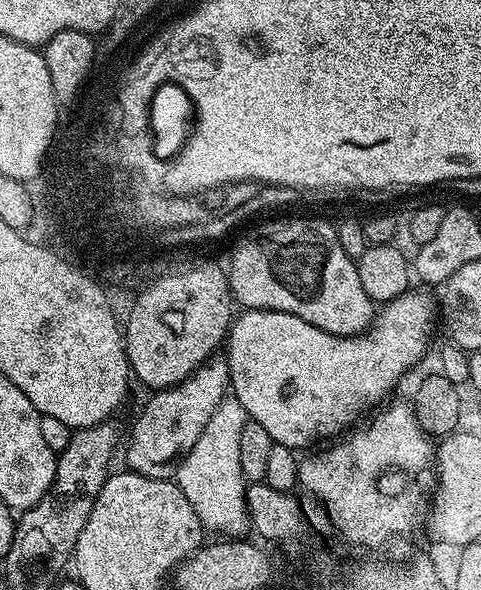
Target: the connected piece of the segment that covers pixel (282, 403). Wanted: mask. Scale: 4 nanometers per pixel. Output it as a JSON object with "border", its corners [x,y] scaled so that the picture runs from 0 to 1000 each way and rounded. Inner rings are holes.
{"border":[[[863,492],[838,495],[827,505],[796,517],[794,529],[798,536],[784,534],[775,541],[763,566],[696,569],[644,553],[644,546],[611,532],[563,529],[551,522],[501,527],[501,536],[497,531],[484,541],[470,571],[480,669],[507,690],[518,712],[549,724],[568,753],[626,763],[638,753],[653,751],[657,739],[699,742],[721,734],[734,720],[755,714],[809,676],[805,671],[830,647],[832,636],[852,629],[879,607],[898,576],[898,554],[911,549],[911,508],[900,497],[896,502],[890,495]]]}

